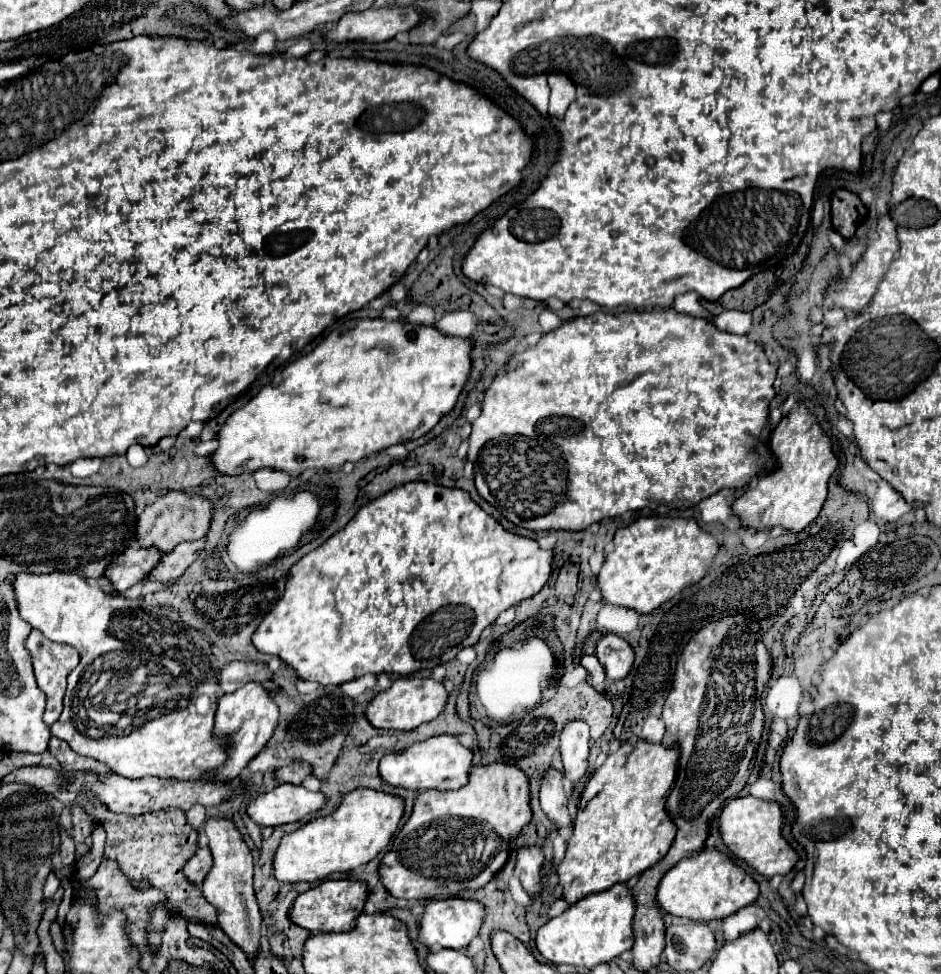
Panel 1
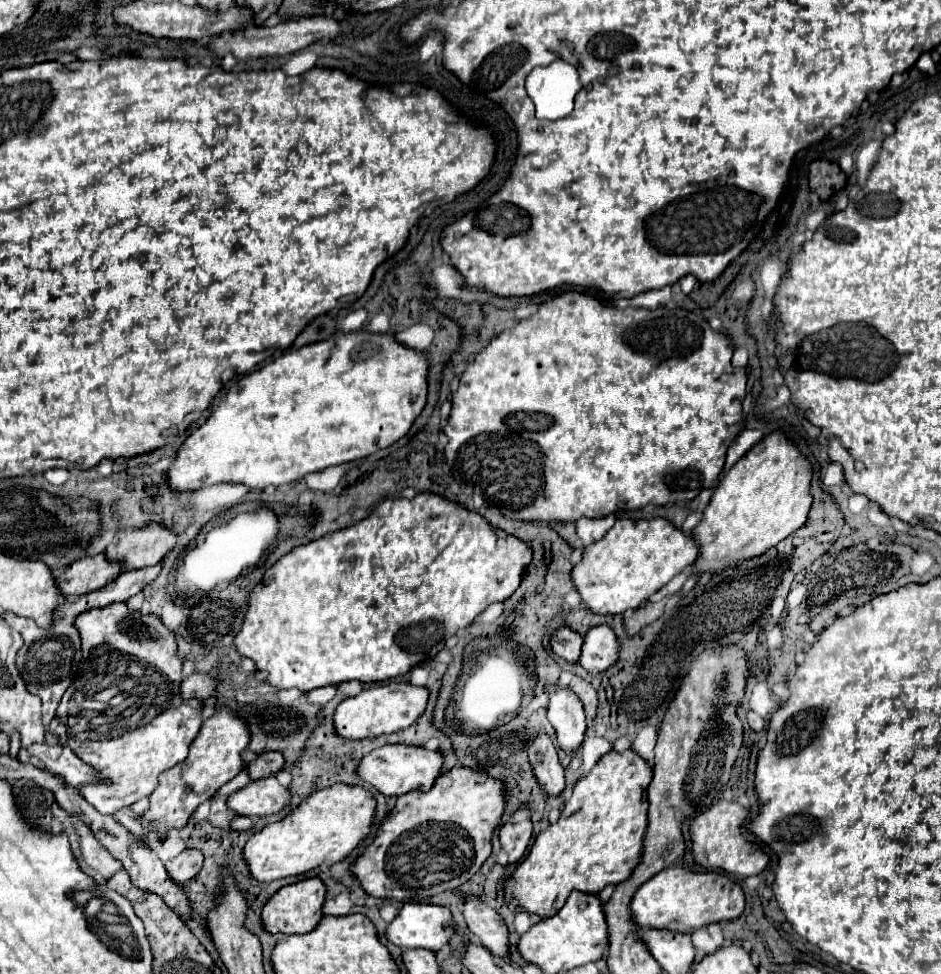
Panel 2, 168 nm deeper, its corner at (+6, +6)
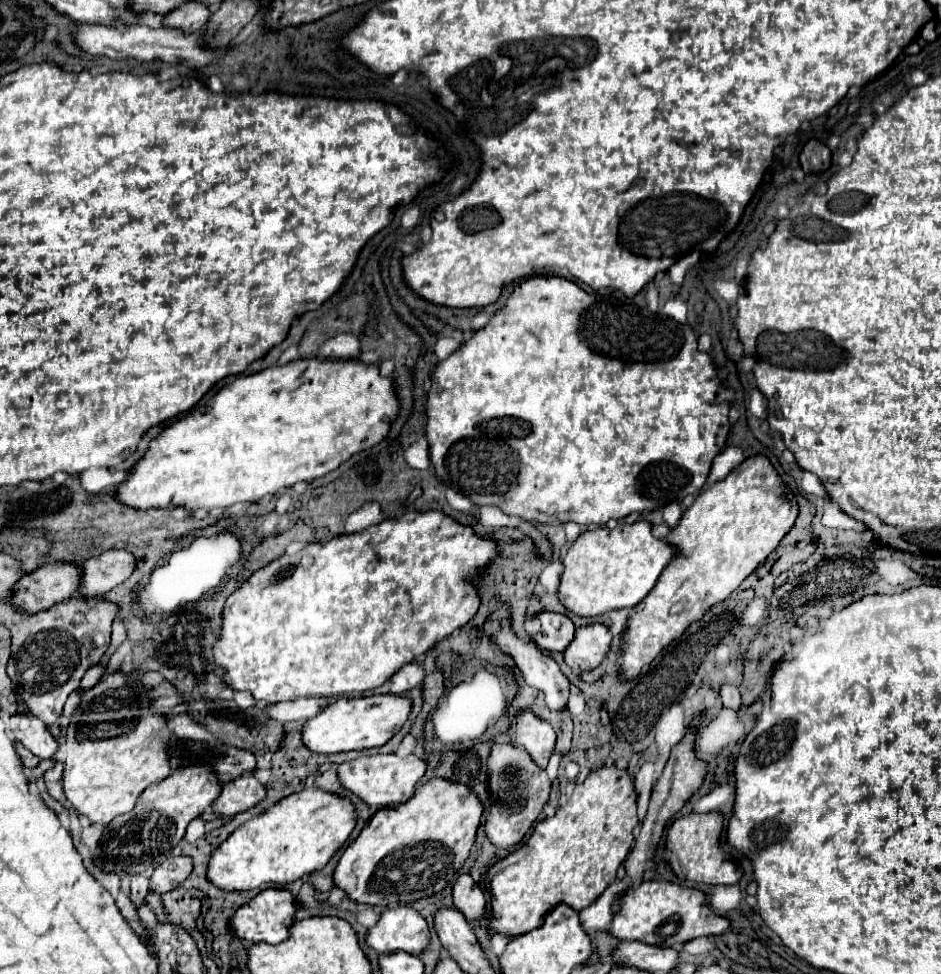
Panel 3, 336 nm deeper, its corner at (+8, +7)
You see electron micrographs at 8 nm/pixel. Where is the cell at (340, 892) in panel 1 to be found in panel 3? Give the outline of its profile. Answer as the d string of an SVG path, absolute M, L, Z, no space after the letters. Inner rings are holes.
M266 889L234 913L232 931L234 931L234 935L238 935L250 943L260 943L260 941L282 943L284 939L290 937L290 927L296 923L298 909L300 909L300 903L294 899L294 895L288 889Z

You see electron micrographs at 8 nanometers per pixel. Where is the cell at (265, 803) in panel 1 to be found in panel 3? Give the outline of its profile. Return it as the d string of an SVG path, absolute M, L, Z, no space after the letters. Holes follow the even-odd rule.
M244 775L222 787L222 793L214 801L212 809L222 817L232 817L240 811L258 805L264 797L266 797L266 785L260 783L254 775Z

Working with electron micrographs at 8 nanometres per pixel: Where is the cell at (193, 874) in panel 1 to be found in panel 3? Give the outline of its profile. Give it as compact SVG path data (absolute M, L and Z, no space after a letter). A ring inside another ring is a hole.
M178 855L178 857L170 857L166 859L152 875L150 879L150 889L158 891L158 893L166 893L172 891L172 887L178 887L184 879L190 877L192 873L192 859L186 855Z

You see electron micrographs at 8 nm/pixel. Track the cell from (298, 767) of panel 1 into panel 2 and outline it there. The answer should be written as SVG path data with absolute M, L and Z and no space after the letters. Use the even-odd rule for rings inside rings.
M262 752L262 754L258 754L256 760L252 760L246 766L250 772L250 780L258 780L258 778L274 776L284 766L284 760L282 760L280 752Z

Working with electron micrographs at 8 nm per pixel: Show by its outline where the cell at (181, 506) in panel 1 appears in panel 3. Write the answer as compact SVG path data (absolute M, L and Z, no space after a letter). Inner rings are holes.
M108 549L82 565L82 585L76 595L100 597L124 583L136 569L136 557L126 549Z

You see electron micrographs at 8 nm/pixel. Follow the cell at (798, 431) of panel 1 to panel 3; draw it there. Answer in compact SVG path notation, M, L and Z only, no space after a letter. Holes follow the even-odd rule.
M762 453L744 459L726 479L716 481L710 489L702 491L692 507L688 507L678 523L666 537L678 549L678 555L658 577L654 589L638 603L636 611L630 613L628 631L626 631L626 645L622 647L622 677L634 679L644 665L656 659L672 641L680 639L686 627L692 621L702 619L704 611L714 603L726 599L782 541L782 537L794 527L798 517L798 505L794 499L786 497L786 483L770 463L770 459Z

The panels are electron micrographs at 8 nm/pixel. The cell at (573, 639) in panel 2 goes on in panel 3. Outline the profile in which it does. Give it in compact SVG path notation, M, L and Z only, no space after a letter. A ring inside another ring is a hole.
M540 613L538 619L542 621L540 633L534 641L544 651L564 651L574 639L574 623L560 613Z

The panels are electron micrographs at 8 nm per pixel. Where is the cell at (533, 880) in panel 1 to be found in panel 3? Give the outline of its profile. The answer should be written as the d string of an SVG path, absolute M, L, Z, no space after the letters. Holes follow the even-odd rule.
M496 743L492 747L490 759L488 759L488 771L490 771L490 811L486 819L486 835L488 839L500 849L500 851L512 851L516 849L524 835L530 831L532 823L542 813L542 807L548 801L550 785L546 771L540 769L530 755L524 749L516 749L506 743Z

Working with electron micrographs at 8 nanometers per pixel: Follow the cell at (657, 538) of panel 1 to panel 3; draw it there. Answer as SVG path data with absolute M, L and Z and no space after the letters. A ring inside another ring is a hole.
M648 521L586 531L568 547L564 557L564 573L558 589L560 601L580 617L596 617L612 609L634 607L650 593L672 557L676 557L676 547L654 537Z

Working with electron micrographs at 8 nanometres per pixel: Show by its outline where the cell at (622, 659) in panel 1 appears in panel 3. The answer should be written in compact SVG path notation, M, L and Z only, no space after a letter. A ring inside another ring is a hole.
M592 623L576 629L574 641L564 651L568 667L576 667L578 671L592 671L602 663L602 659L610 651L610 643L612 633L606 625Z

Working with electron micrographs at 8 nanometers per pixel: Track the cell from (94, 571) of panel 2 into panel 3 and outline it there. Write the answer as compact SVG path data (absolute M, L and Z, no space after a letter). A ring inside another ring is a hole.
M44 563L16 583L12 603L28 613L38 613L70 599L80 589L80 581L78 563Z

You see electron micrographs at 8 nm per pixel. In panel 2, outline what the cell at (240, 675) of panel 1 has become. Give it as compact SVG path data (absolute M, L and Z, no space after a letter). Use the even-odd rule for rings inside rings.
M192 674L188 678L182 680L180 684L180 694L182 698L198 698L198 700L204 700L204 698L210 698L214 694L214 680L210 676L204 676L204 674Z

